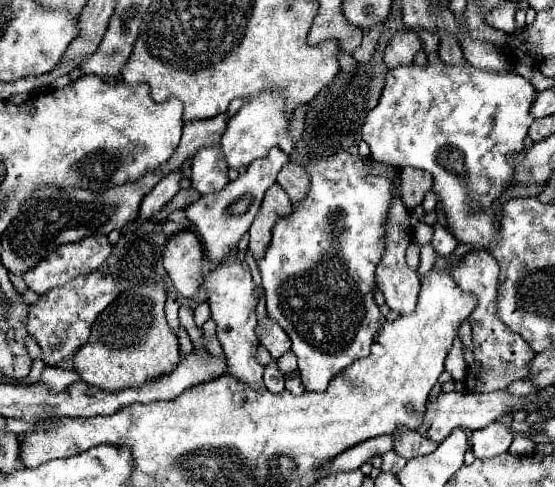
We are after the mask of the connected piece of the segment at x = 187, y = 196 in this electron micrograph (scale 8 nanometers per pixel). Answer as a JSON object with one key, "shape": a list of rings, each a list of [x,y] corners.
{"shape":[[[187,188],[187,190],[179,190],[179,194],[175,194],[175,198],[171,200],[171,202],[167,202],[167,206],[155,216],[155,220],[157,222],[161,222],[161,220],[165,220],[173,210],[179,210],[179,208],[187,208],[191,202],[195,202],[195,200],[199,200],[201,198],[201,194],[199,192],[195,192],[193,188]]]}

